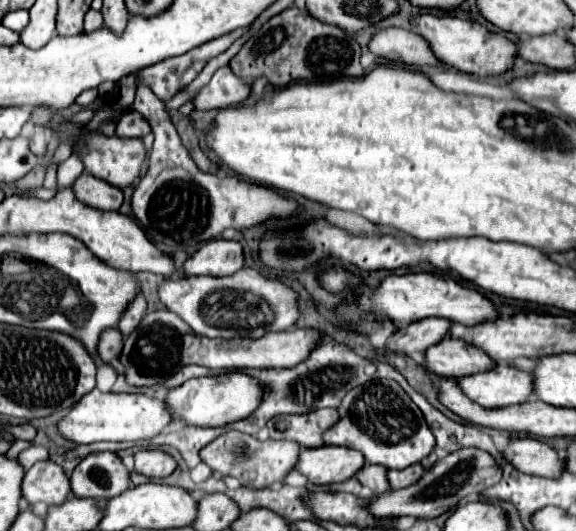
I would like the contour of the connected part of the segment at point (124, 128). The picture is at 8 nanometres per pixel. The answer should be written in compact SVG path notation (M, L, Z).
M126 110L116 126L116 134L120 134L122 138L144 138L150 132L152 128L148 120L140 112L134 112L134 110Z

